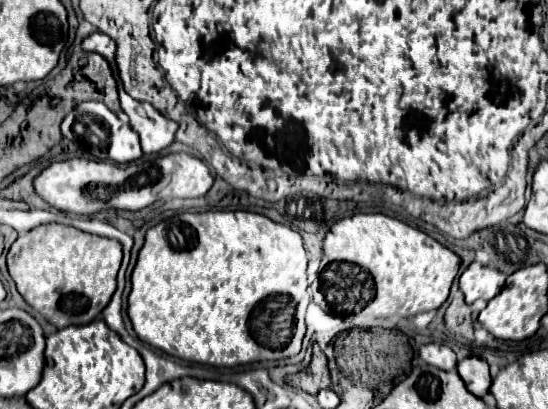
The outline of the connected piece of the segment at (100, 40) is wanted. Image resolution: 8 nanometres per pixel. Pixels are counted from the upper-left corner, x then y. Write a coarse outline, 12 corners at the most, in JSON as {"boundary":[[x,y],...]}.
{"boundary":[[102,32],[90,34],[82,48],[116,62],[116,42]]}

